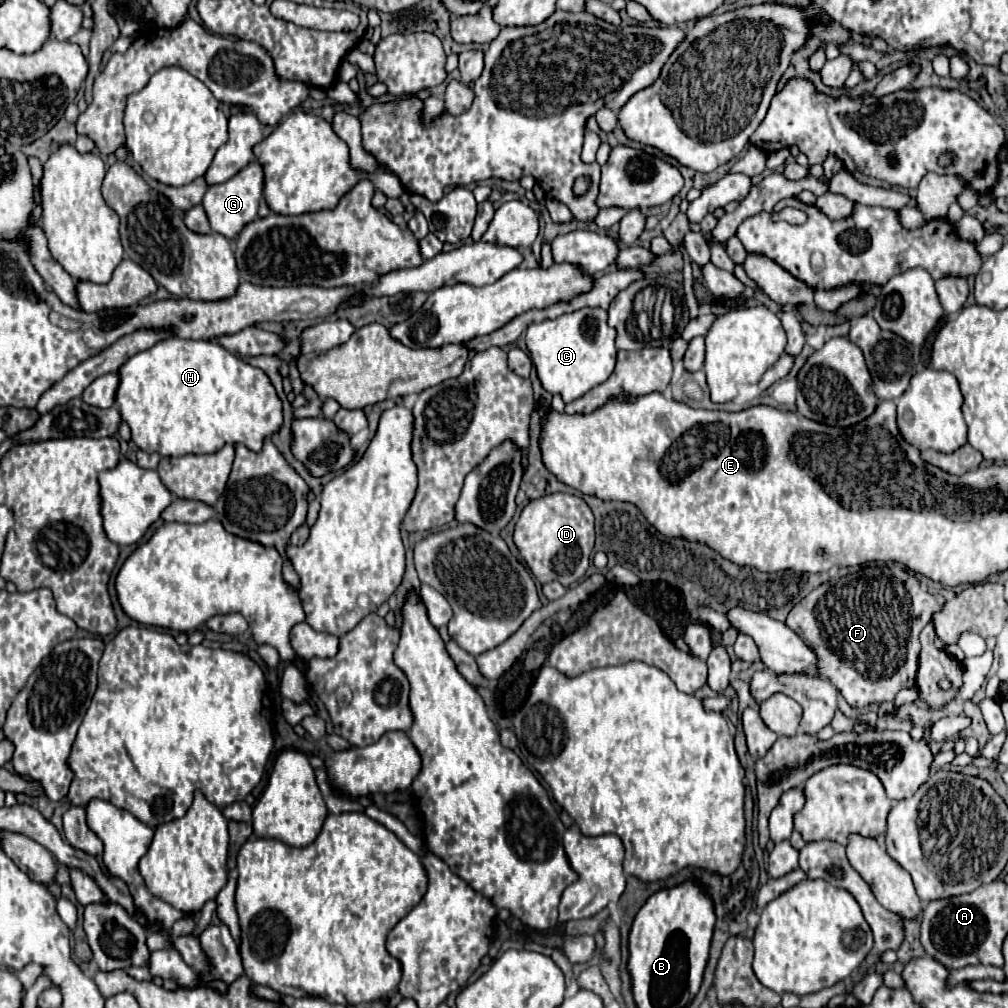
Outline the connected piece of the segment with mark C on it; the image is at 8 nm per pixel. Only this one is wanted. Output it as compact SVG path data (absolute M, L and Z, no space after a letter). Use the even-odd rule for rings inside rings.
M583 308L563 314L557 320L531 324L525 340L543 390L549 394L561 394L565 404L603 384L615 370L615 328L607 326L607 312L601 308ZM587 318L593 320L591 326L585 326Z

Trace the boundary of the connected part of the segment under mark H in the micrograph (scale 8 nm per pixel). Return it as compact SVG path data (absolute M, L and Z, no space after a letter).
M173 336L157 342L151 350L129 358L119 368L119 374L121 382L117 390L117 406L121 418L131 428L131 440L145 452L159 450L161 456L215 454L225 444L243 444L253 452L261 452L263 442L277 436L283 428L283 404L269 376L261 368L255 368L223 350L217 342L183 340Z

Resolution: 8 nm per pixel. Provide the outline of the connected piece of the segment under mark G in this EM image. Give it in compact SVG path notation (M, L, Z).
M251 162L241 172L237 172L231 180L209 186L209 190L205 192L205 198L203 198L203 208L207 210L207 218L211 222L213 232L219 232L225 238L233 240L247 222L255 220L259 200L263 198L263 184L265 184L263 166L259 162Z

